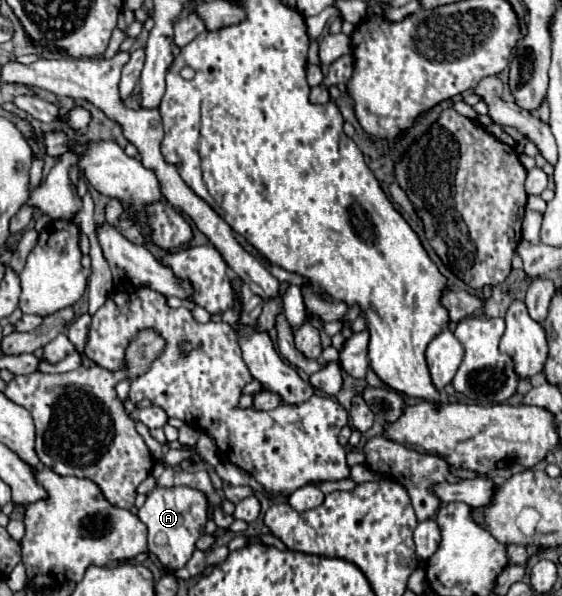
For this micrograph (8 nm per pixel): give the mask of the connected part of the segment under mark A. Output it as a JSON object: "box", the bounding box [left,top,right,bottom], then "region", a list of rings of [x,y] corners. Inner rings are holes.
{"box":[138,487,208,569],"region":[[[170,487],[154,489],[148,493],[146,503],[140,507],[138,517],[148,527],[148,549],[158,557],[158,561],[170,569],[180,569],[192,557],[196,541],[204,533],[208,521],[208,499],[202,491],[192,487]]]}

